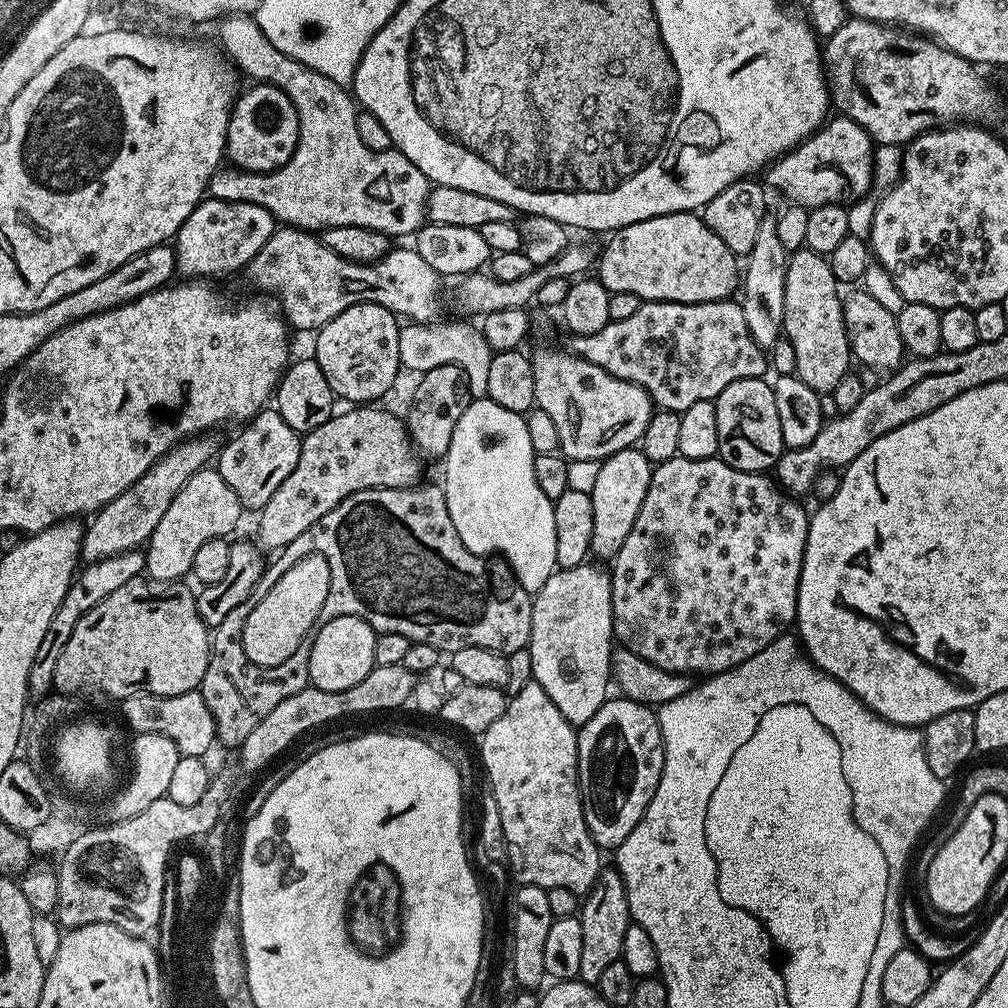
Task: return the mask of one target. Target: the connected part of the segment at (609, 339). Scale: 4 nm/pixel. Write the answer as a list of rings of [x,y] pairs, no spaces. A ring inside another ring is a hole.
[[[729,298],[727,300],[715,300],[714,302],[698,302],[697,304],[683,304],[682,302],[670,302],[669,300],[644,302],[641,303],[638,314],[633,314],[632,317],[622,318],[621,320],[610,320],[598,333],[589,336],[573,335],[570,340],[572,341],[570,348],[575,355],[581,356],[583,360],[588,360],[602,370],[606,370],[614,378],[642,386],[642,390],[646,390],[646,394],[657,409],[665,412],[685,412],[690,410],[690,406],[694,406],[694,402],[715,401],[716,397],[722,394],[722,390],[726,390],[726,386],[730,386],[730,382],[738,382],[742,378],[754,378],[755,376],[763,377],[765,375],[764,371],[766,373],[769,371],[770,364],[766,359],[765,349],[759,348],[754,342],[754,338],[750,338],[750,330],[746,326],[746,314],[743,307],[737,301],[735,304],[734,301],[735,299]]]

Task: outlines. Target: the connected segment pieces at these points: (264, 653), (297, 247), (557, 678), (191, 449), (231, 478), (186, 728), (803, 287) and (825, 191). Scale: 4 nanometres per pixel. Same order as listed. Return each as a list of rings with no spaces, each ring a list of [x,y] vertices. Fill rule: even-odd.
[[[310,552],[298,556],[248,610],[238,636],[230,642],[232,650],[226,652],[226,670],[220,672],[230,678],[234,688],[244,688],[246,696],[256,684],[260,684],[260,680],[274,680],[276,686],[309,680],[310,650],[314,638],[318,638],[318,630],[322,630],[322,614],[330,590],[330,562],[322,562]]]
[[[280,226],[277,227],[274,234],[270,234],[270,238],[266,238],[266,246],[262,246],[262,250],[258,250],[258,254],[254,254],[254,258],[246,269],[246,275],[252,279],[254,287],[264,291],[261,293],[265,297],[274,297],[285,321],[295,331],[297,328],[298,331],[309,332],[309,334],[323,328],[334,318],[338,318],[338,314],[342,314],[342,310],[355,304],[377,304],[386,310],[395,312],[397,317],[417,324],[430,324],[433,321],[439,321],[442,316],[440,314],[442,277],[412,246],[408,246],[408,248],[393,247],[391,252],[386,252],[380,259],[371,262],[347,260],[334,254],[334,250],[330,250],[330,246],[321,242],[319,235],[302,228]]]
[[[585,562],[585,563],[583,563],[583,564],[579,564],[579,565],[578,565],[578,566],[574,566],[574,567],[573,567],[573,568],[557,568],[557,569],[556,569],[556,571],[554,571],[554,572],[552,572],[552,573],[551,573],[551,574],[550,574],[550,578],[546,578],[546,586],[542,586],[542,590],[541,590],[541,591],[540,591],[540,592],[537,592],[537,593],[535,593],[535,595],[533,595],[533,598],[532,598],[532,633],[531,633],[531,634],[530,634],[530,642],[529,642],[529,643],[528,643],[528,646],[527,646],[527,649],[528,649],[528,653],[529,653],[529,654],[530,654],[530,662],[531,662],[531,663],[532,663],[532,679],[533,679],[533,681],[534,681],[534,683],[535,683],[535,684],[537,684],[537,685],[538,685],[538,686],[542,686],[542,690],[546,690],[546,694],[550,694],[550,702],[554,702],[554,706],[558,706],[558,710],[559,710],[559,711],[560,711],[560,713],[561,713],[561,714],[562,714],[562,718],[566,718],[566,719],[567,719],[567,720],[568,720],[568,721],[569,721],[569,722],[570,722],[570,723],[571,723],[571,724],[572,724],[572,725],[574,725],[574,726],[583,726],[583,725],[584,725],[584,724],[585,724],[585,723],[586,723],[586,722],[590,722],[590,718],[594,718],[594,714],[598,714],[598,710],[599,710],[599,709],[600,709],[600,708],[601,708],[601,707],[602,707],[602,705],[604,705],[604,702],[605,702],[605,700],[607,700],[607,699],[609,699],[609,696],[610,696],[610,692],[608,692],[608,684],[609,684],[609,688],[610,688],[610,681],[611,681],[611,680],[612,680],[612,649],[613,649],[613,647],[614,647],[614,633],[613,633],[613,630],[612,630],[612,577],[611,577],[611,575],[610,575],[610,572],[609,572],[609,569],[608,569],[608,568],[607,568],[607,567],[604,567],[604,566],[601,566],[601,565],[600,565],[600,564],[599,564],[599,563],[596,563],[596,562]]]
[[[212,434],[193,436],[191,440],[175,444],[163,458],[154,462],[154,466],[150,466],[150,470],[146,470],[146,474],[142,474],[142,478],[138,478],[138,482],[134,482],[134,486],[118,494],[118,498],[111,500],[87,521],[84,541],[80,544],[81,557],[91,562],[147,545],[148,539],[154,534],[154,526],[162,522],[162,514],[166,514],[178,490],[182,490],[182,486],[186,486],[186,482],[190,482],[198,470],[209,467],[217,452],[218,443]]]
[[[261,410],[243,425],[244,428],[218,452],[218,471],[226,478],[226,486],[238,494],[241,509],[259,510],[270,502],[274,490],[286,482],[294,466],[298,466],[301,433],[293,430],[275,410]]]
[[[199,690],[173,696],[135,692],[123,697],[119,704],[120,712],[125,722],[133,728],[133,733],[162,734],[176,743],[181,756],[207,757],[212,744],[217,743],[216,726]]]
[[[807,248],[789,255],[783,294],[783,335],[794,346],[795,375],[821,394],[830,394],[852,366],[843,299],[838,291],[840,285],[825,255]]]
[[[848,116],[829,119],[816,132],[765,169],[765,183],[778,186],[795,204],[811,210],[826,204],[855,202],[871,191],[875,145],[864,127]]]

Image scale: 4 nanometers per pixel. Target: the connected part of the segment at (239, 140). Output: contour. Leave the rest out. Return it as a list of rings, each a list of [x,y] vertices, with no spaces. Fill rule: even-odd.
[[[253,83],[237,95],[228,118],[226,156],[245,172],[273,172],[292,157],[300,141],[298,110],[278,86]]]

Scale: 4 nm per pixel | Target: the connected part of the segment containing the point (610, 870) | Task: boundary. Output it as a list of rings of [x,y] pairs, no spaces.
[[[601,867],[594,886],[579,905],[578,915],[582,926],[582,959],[578,965],[579,979],[586,984],[596,986],[600,983],[602,973],[609,968],[610,962],[620,959],[622,938],[630,923],[626,886],[615,867]]]

